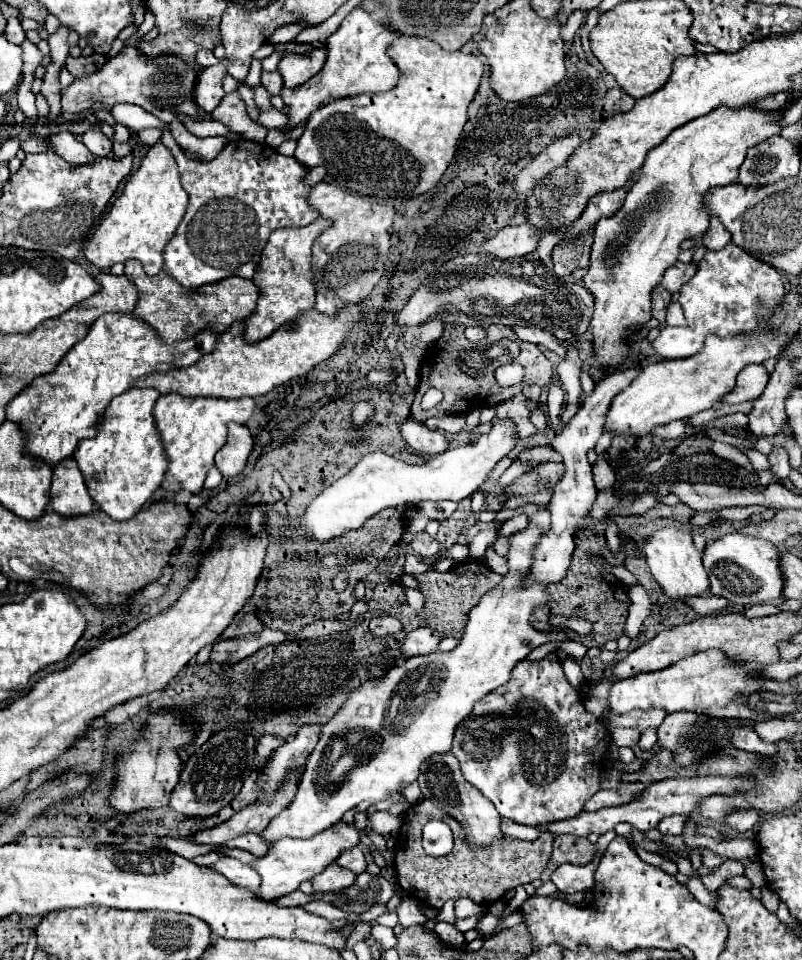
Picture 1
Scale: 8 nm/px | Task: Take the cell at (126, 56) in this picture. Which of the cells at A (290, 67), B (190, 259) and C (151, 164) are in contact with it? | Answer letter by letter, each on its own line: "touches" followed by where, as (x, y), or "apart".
A: apart
B: touches (142, 108)
C: apart

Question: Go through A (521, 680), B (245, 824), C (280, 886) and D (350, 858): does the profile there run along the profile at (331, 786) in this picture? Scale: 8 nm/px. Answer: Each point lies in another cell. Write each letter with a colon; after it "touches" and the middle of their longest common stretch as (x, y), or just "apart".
A: touches (481, 698)
B: touches (286, 807)
C: touches (305, 838)
D: apart

